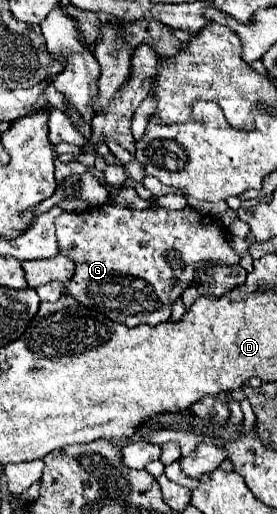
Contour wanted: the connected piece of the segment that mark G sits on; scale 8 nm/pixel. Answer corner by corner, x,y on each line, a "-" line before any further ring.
118,204
92,206
86,212
66,212
54,220
56,238
60,254
74,260
76,270
68,282
68,294
88,308
108,316
112,322
124,326
168,322
172,314
172,304
182,296
182,292
194,282
196,270
204,264
216,266
236,266
240,262
238,250
232,248
230,234
220,226
220,222
208,214
186,206
182,210
166,210
154,206
150,210
132,210

